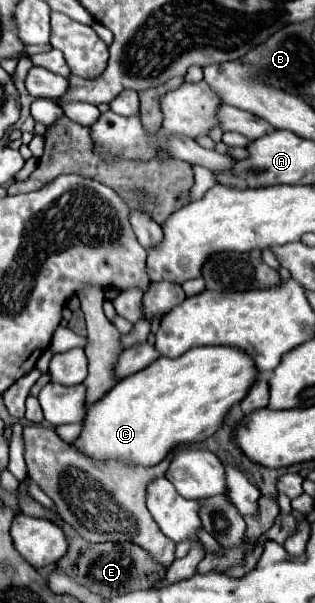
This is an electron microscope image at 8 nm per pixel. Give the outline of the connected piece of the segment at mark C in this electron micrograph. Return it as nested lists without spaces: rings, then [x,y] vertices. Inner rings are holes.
[[[199,346],[179,358],[161,356],[141,372],[127,376],[111,388],[111,394],[107,394],[91,414],[87,414],[87,422],[83,424],[83,432],[75,440],[75,446],[99,460],[123,458],[139,466],[155,466],[177,444],[201,442],[213,436],[223,426],[229,410],[247,396],[257,378],[259,370],[255,368],[253,358],[233,346]]]

